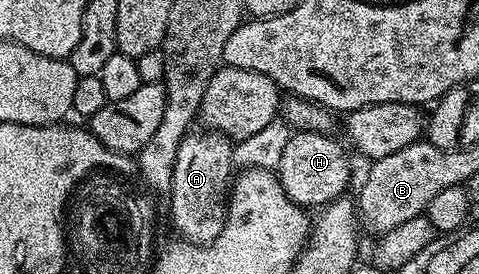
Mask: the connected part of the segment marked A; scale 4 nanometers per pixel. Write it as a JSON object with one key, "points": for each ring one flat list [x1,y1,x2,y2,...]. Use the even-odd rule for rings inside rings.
{"points":[[197,131,189,132,187,137,182,139,182,147,178,147,178,159,174,163,174,175,172,176,172,183,170,186,170,194,172,193,172,217,170,213,170,221,172,221,177,229,179,236,187,241,193,241,198,245,208,245,214,239,218,239,218,235,224,229,224,220,228,218,228,199,230,190,234,180,234,168,232,169,232,148,233,142,224,134,215,131,203,131,204,133,196,133]]}

